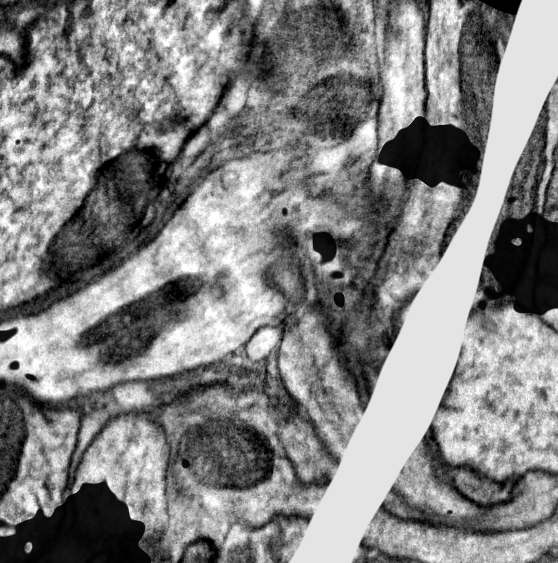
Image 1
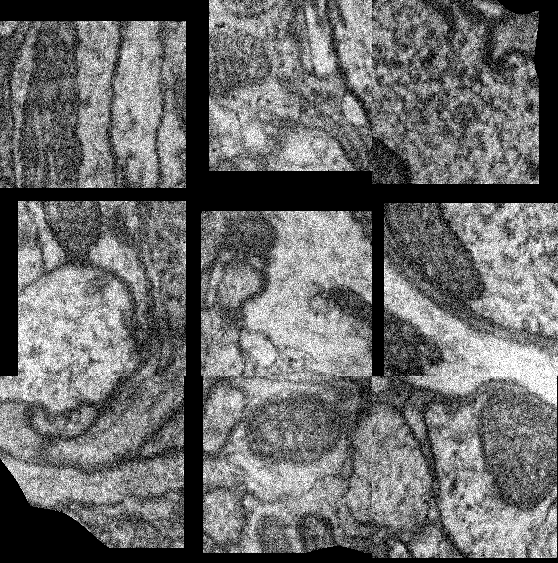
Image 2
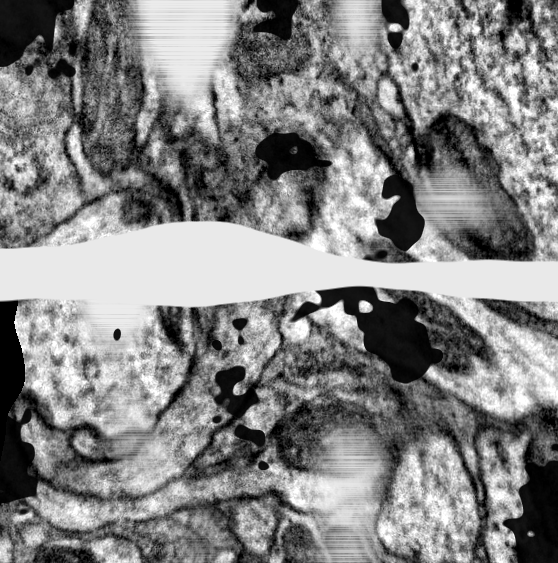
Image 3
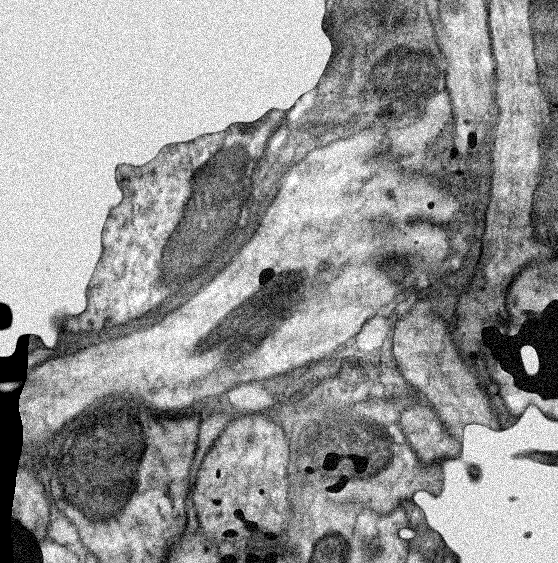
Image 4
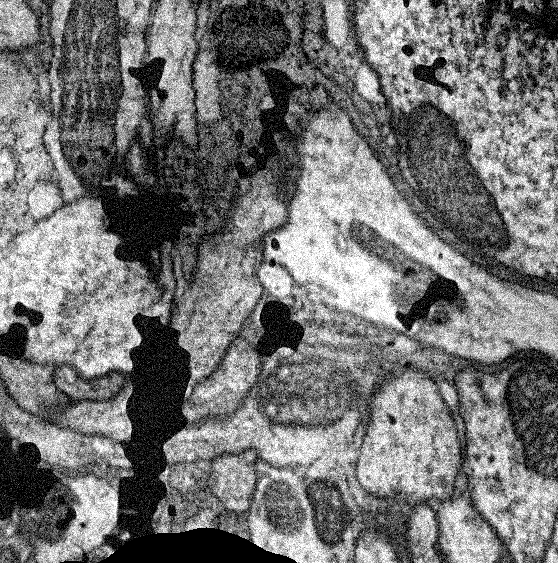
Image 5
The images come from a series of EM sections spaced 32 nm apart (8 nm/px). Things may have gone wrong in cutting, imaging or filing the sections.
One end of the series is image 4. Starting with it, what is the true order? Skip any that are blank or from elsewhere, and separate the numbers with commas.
4, 1, 2, 5, 3

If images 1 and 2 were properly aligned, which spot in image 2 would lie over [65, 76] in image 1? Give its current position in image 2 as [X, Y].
[446, 67]

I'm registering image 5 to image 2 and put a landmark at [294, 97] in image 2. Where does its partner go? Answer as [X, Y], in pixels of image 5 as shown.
[309, 69]

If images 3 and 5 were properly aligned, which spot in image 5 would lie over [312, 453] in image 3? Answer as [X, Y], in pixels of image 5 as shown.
[293, 408]

